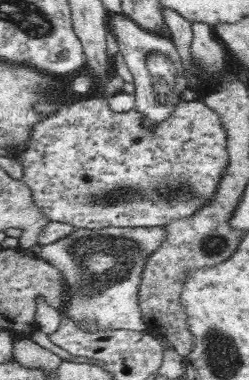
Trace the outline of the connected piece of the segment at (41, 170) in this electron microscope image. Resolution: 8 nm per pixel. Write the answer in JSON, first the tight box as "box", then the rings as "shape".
{"box":[16,96,228,228],"shape":[[[94,96],[92,99],[84,99],[71,105],[62,107],[57,114],[42,119],[38,124],[34,124],[34,134],[30,134],[30,144],[25,150],[20,152],[16,160],[22,163],[22,181],[30,187],[30,195],[34,205],[46,215],[49,221],[66,222],[75,228],[98,228],[106,227],[164,227],[170,221],[184,218],[194,214],[198,208],[202,208],[210,198],[216,194],[216,186],[220,180],[220,174],[226,170],[228,153],[226,153],[226,133],[222,128],[222,123],[218,119],[218,114],[214,113],[209,106],[200,101],[181,100],[174,106],[172,114],[162,120],[156,126],[145,126],[143,116],[136,109],[128,112],[115,112],[108,101],[101,96]]]}

